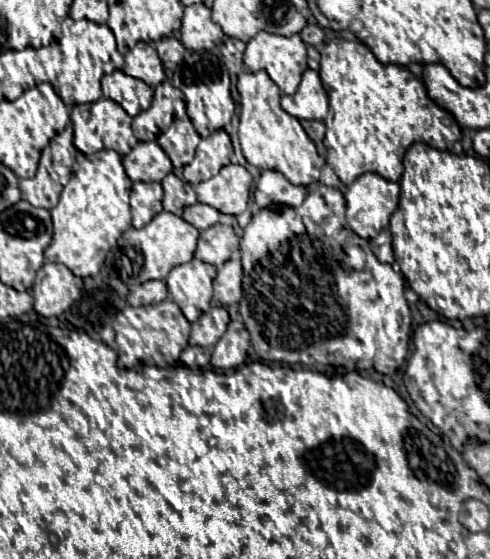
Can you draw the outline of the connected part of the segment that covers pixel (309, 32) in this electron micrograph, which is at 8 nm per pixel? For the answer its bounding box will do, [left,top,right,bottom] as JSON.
[299,26,325,46]

